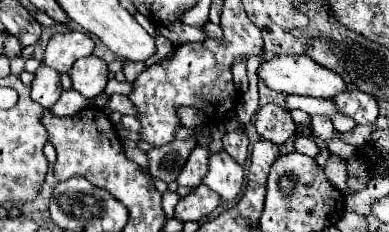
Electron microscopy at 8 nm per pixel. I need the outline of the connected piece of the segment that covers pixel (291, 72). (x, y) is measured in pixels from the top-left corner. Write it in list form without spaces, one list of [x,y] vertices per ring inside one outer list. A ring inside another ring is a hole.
[[[275,56],[267,62],[261,62],[259,70],[257,70],[259,80],[275,90],[275,92],[283,92],[283,94],[301,94],[301,96],[317,96],[317,98],[333,98],[335,94],[345,90],[345,82],[331,70],[315,64],[311,58],[307,56]]]

